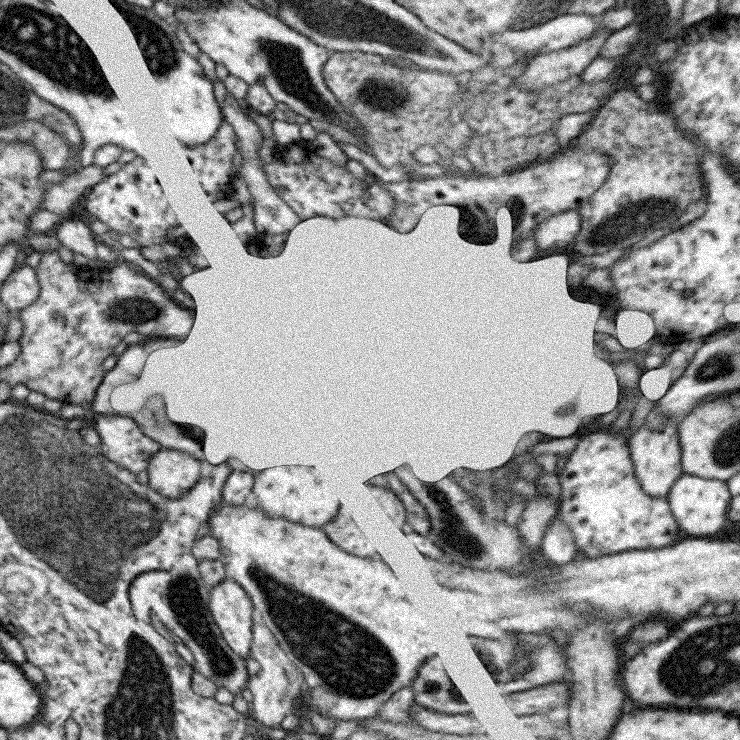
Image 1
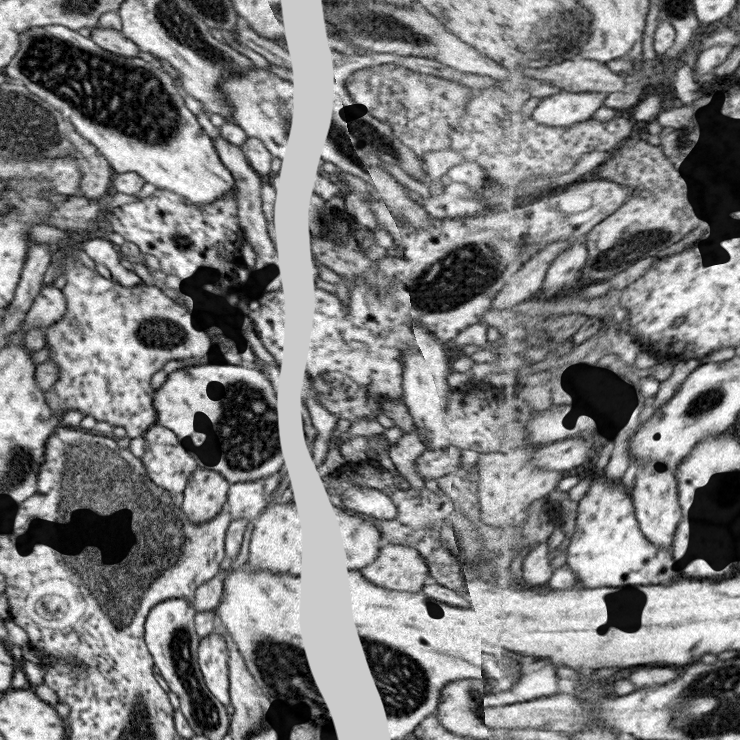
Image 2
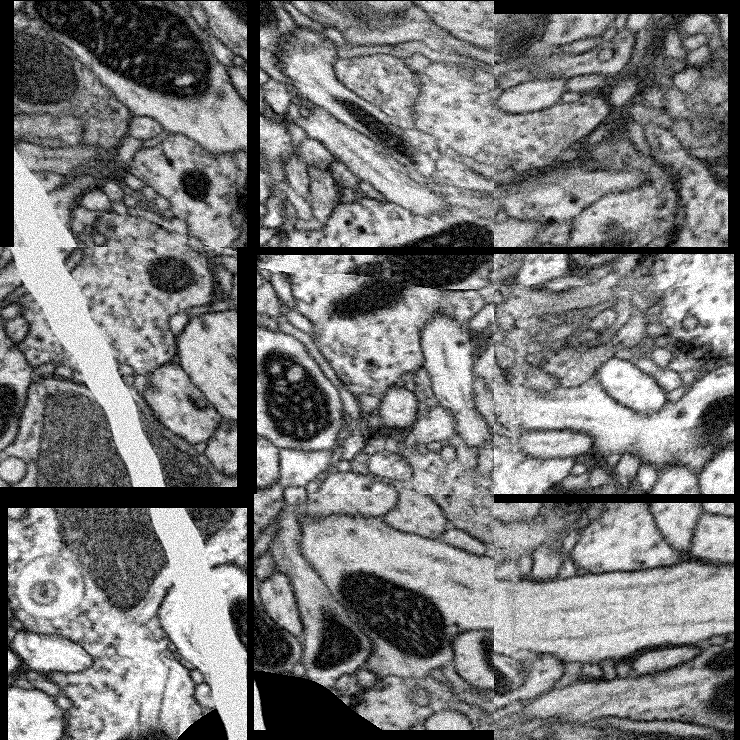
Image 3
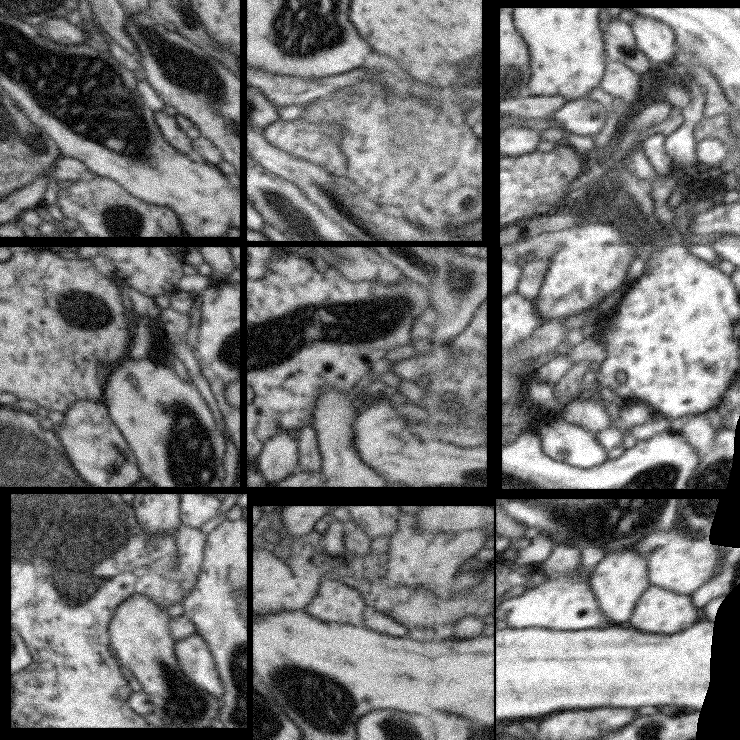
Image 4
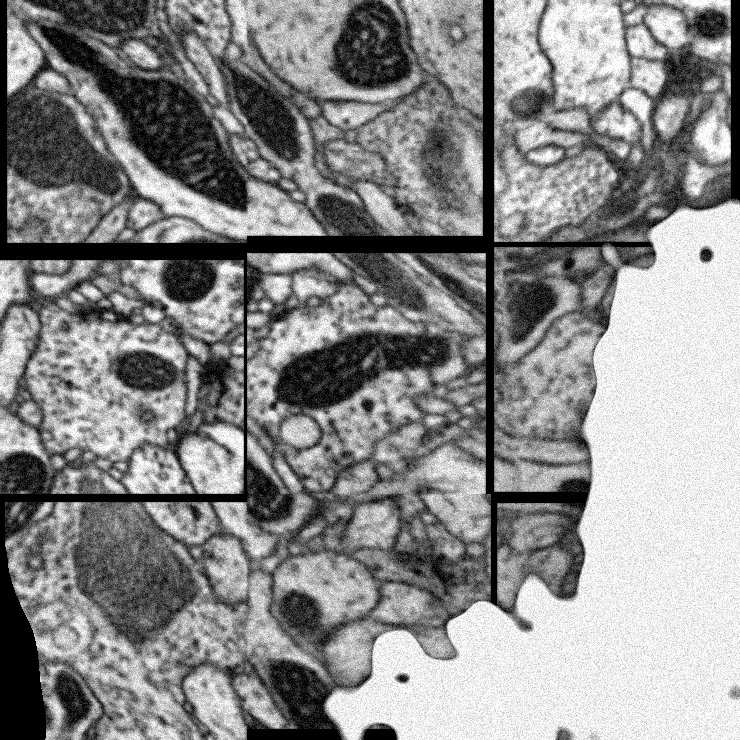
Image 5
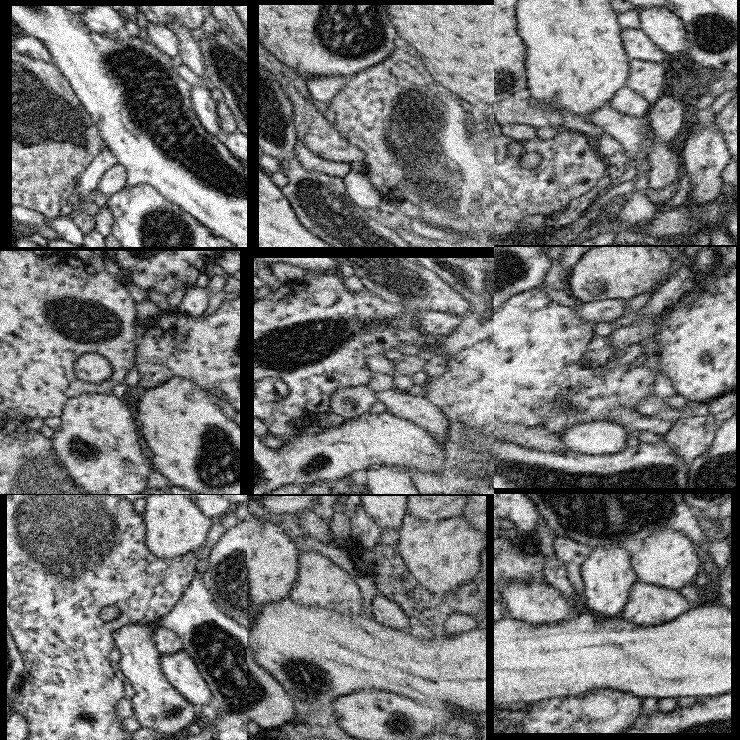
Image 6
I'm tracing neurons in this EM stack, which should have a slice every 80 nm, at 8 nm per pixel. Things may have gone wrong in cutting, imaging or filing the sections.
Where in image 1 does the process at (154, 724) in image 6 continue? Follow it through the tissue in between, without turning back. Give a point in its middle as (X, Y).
(173, 592)

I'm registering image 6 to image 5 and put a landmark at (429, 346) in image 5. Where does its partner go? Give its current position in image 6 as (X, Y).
(404, 320)

